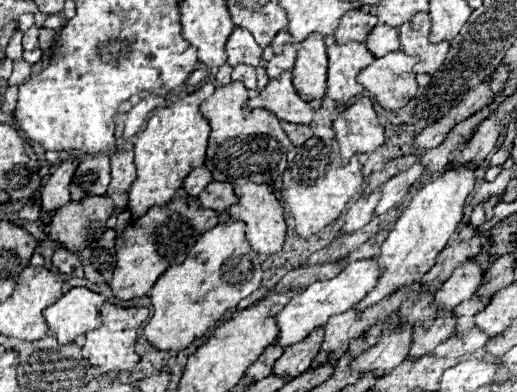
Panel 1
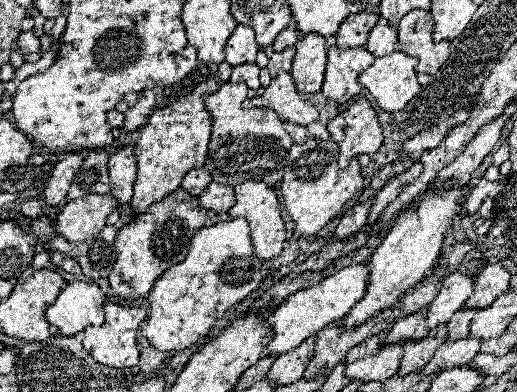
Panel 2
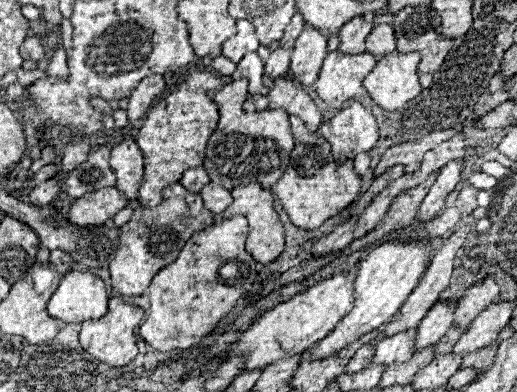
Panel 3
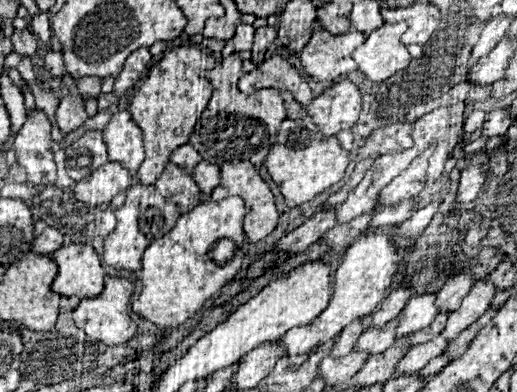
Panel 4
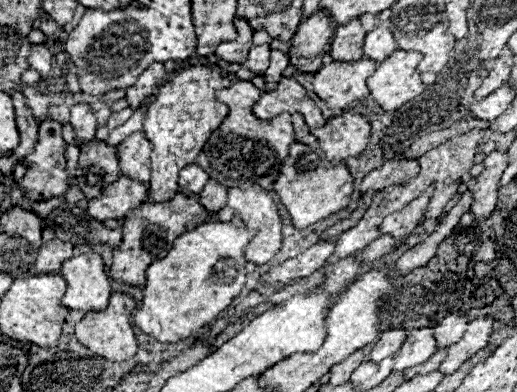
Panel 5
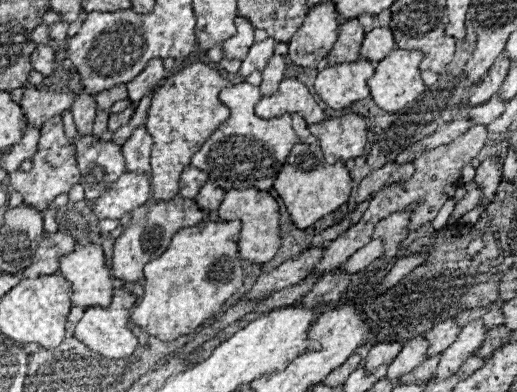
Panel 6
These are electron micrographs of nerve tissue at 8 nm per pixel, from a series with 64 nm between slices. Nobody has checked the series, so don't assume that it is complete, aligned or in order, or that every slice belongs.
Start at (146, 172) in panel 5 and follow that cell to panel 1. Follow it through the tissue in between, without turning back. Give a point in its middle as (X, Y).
(122, 164)

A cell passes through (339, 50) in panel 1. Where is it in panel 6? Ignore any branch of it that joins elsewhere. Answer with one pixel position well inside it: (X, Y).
(338, 86)

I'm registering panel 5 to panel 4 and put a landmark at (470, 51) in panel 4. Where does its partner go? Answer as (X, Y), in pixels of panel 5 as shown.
(482, 82)

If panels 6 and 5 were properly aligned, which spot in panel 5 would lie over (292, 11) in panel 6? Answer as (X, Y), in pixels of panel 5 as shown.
(292, 11)

